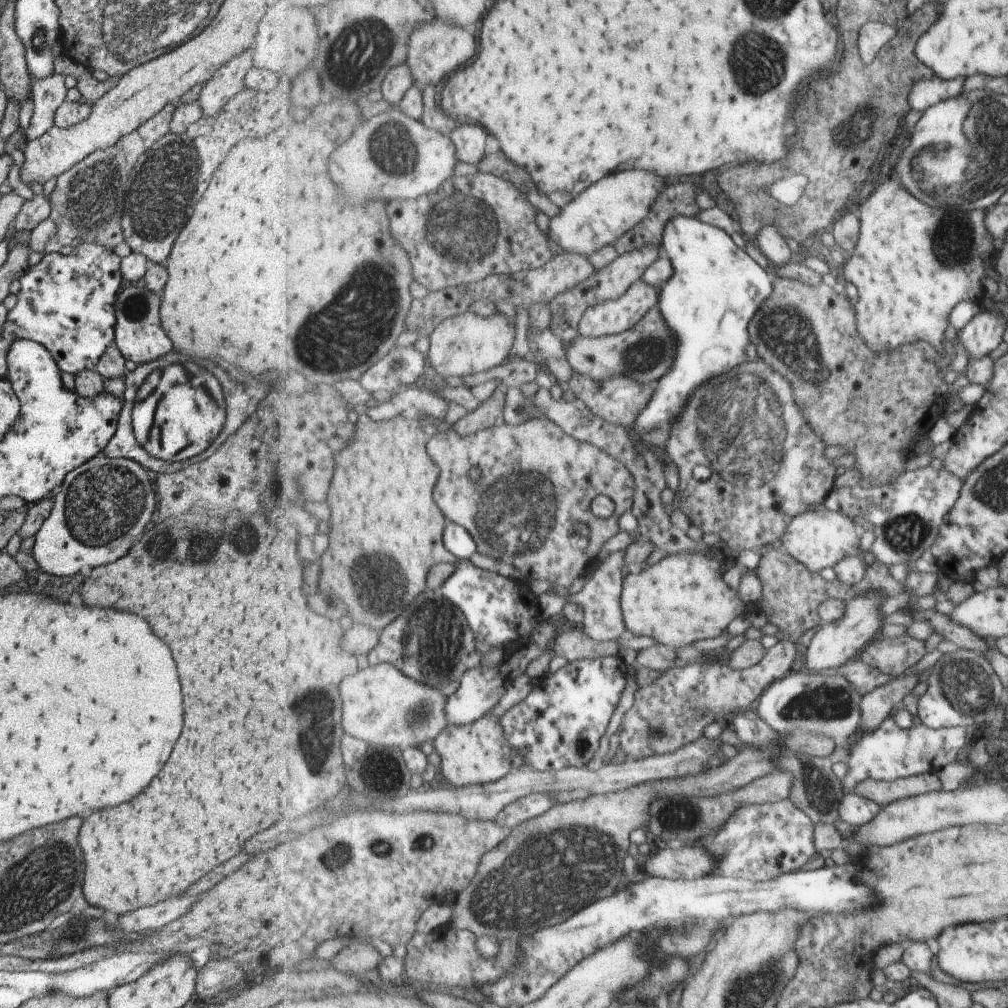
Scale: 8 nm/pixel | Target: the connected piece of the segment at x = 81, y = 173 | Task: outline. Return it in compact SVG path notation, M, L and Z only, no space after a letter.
M171 102L165 105L155 116L148 118L143 124L140 124L133 132L124 134L117 139L114 145L107 148L95 149L90 152L83 160L74 164L71 168L63 171L56 176L55 185L48 194L51 205L50 213L39 224L36 224L28 234L27 242L30 251L47 253L58 252L59 246L70 245L75 247L82 242L96 242L101 246L112 249L123 239L123 233L120 227L121 209L123 208L123 199L126 195L128 176L131 167L139 160L151 145L156 143L158 138L170 132L170 122L175 103Z

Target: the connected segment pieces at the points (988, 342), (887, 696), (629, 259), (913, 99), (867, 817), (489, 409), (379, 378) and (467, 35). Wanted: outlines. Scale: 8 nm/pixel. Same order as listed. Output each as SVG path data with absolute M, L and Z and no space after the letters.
M996 307L995 310L982 308L963 328L960 328L957 337L966 348L969 359L988 355L1002 341L1006 314L1007 310L1003 307Z
M907 674L883 685L881 688L867 693L862 697L862 719L860 728L862 733L855 742L863 739L869 733L875 732L889 717L893 709L902 706L905 696L917 686L918 675Z
M645 245L638 249L633 249L628 253L619 255L615 261L605 268L597 270L585 282L580 282L577 286L558 294L551 302L552 323L551 332L555 333L564 342L570 342L580 334L580 322L588 308L596 304L620 299L634 282L643 278L645 271L663 254L661 245Z
M936 74L933 78L915 81L909 96L911 109L924 114L938 102L957 96L964 86L964 80L963 77L947 80Z
M855 792L847 793L841 799L840 818L857 827L871 822L882 809L874 800L859 796Z
M499 384L493 396L481 402L479 407L456 422L456 431L467 436L503 422L509 391L510 387L506 384Z
M413 344L395 345L387 356L367 368L358 379L360 387L370 393L387 390L393 394L423 377L426 356Z
M437 16L431 22L421 21L412 34L408 48L407 63L416 80L425 86L431 83L441 87L452 72L467 64L477 54L477 38L471 32L473 30L437 19Z

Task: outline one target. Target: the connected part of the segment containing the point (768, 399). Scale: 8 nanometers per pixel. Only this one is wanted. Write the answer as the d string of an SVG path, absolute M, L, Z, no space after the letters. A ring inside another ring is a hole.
M759 357L753 361L741 362L739 366L731 368L729 372L723 372L723 374L703 383L698 389L694 390L691 397L687 398L685 406L683 406L683 412L670 423L669 436L664 444L664 451L677 467L679 473L679 482L677 489L673 492L671 510L678 509L687 516L691 525L700 527L704 530L704 533L717 533L721 542L725 543L733 553L740 550L762 553L767 547L774 546L775 542L786 533L789 523L797 515L809 511L813 504L826 504L827 498L836 489L837 477L835 474L837 474L837 467L835 467L835 462L825 456L827 443L812 429L811 424L804 417L803 411L800 410L800 405L796 402L792 382Z

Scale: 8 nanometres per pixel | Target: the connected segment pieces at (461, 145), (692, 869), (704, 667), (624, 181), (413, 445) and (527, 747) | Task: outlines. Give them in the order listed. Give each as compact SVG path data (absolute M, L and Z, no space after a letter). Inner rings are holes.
M463 120L461 124L450 134L457 147L458 159L462 162L478 165L487 148L488 130L479 123Z
M705 847L661 850L647 862L645 874L649 877L663 877L671 880L690 880L711 874L716 858Z
M779 640L761 662L748 669L737 670L725 662L699 662L667 670L660 678L637 691L635 706L623 716L619 758L637 760L671 753L694 743L702 737L707 724L724 723L733 713L749 708L757 698L761 698L769 684L787 675L795 658L797 646L793 642Z
M627 170L611 174L609 178L602 178L599 182L584 190L580 195L571 200L561 212L553 217L549 224L549 238L559 245L562 251L577 254L593 254L596 250L607 245L614 245L618 238L627 234L631 228L639 226L651 212L652 206L662 196L667 188L665 180L649 170Z
M397 415L388 421L356 419L356 431L347 446L337 453L337 474L329 492L329 506L333 510L333 550L325 558L325 582L321 590L333 590L349 602L353 618L365 626L385 630L393 618L399 618L428 586L427 574L433 566L461 561L445 546L444 532L448 518L433 498L441 467L427 454L427 434L421 427L421 418Z
M611 655L609 658L584 659L573 661L553 674L547 674L532 680L533 690L502 718L508 741L522 756L524 762L537 771L562 771L567 767L585 767L597 754L601 740L611 726L611 718L619 708L621 694L628 685L627 669L621 657Z

